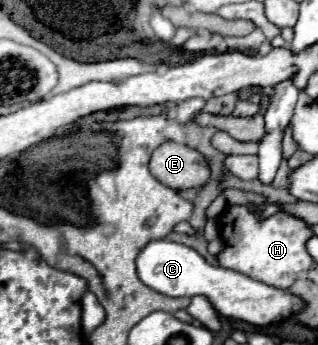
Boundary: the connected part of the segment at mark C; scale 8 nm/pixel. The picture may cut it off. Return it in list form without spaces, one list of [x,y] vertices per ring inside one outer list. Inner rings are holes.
[[[150,240],[136,256],[138,278],[152,290],[180,298],[180,296],[204,296],[210,300],[214,310],[226,318],[244,320],[254,326],[268,326],[272,322],[288,318],[288,308],[296,304],[296,296],[288,296],[284,290],[272,288],[264,282],[252,280],[240,272],[208,264],[190,246],[172,240]]]

